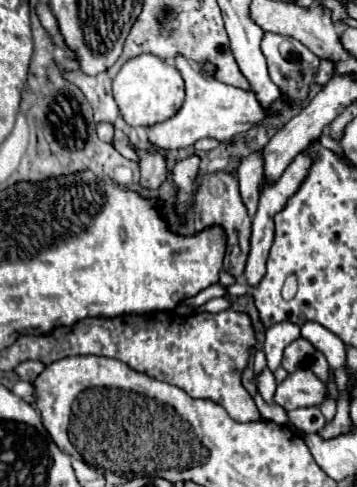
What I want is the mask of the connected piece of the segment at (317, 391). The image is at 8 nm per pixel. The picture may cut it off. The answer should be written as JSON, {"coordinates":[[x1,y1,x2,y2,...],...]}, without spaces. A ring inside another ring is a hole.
{"coordinates":[[300,369,278,385,274,401,286,411,292,411,300,407,318,407,326,397,338,399,334,369,328,369,328,381,320,381,310,369]]}

